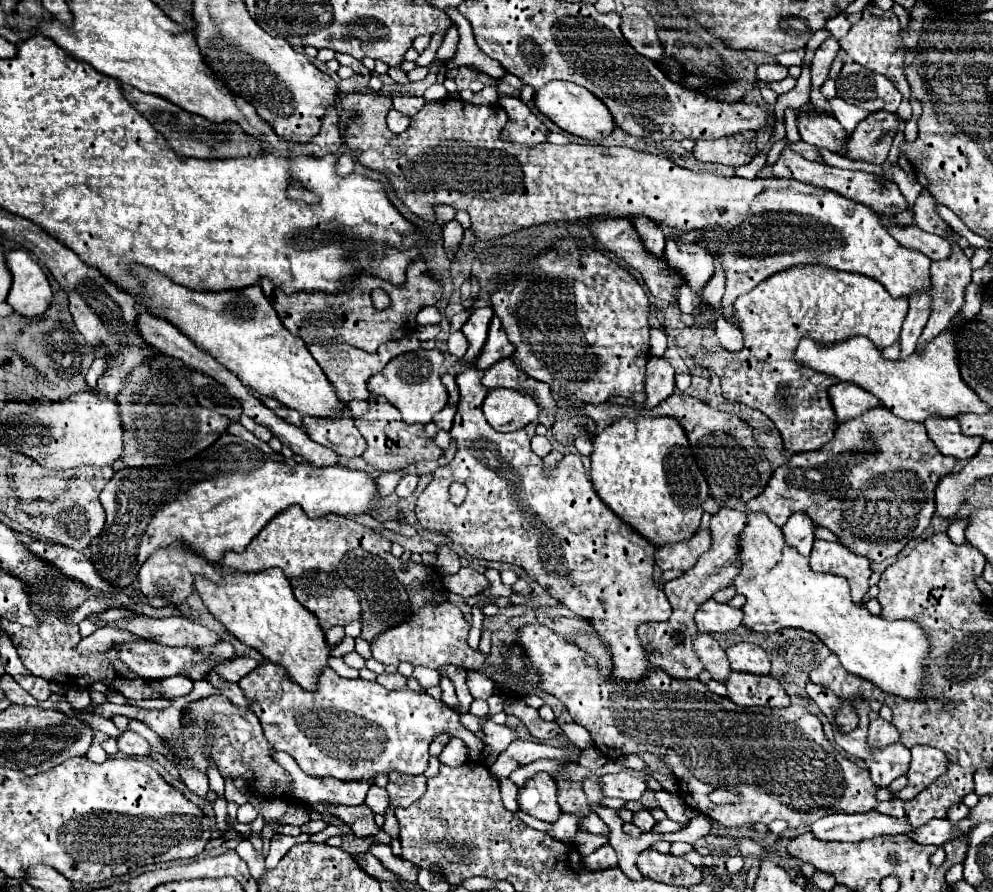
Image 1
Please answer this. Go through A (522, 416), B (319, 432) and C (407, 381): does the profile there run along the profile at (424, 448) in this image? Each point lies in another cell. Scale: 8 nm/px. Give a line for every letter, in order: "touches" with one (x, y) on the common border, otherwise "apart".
A: apart
B: touches (361, 435)
C: touches (398, 410)

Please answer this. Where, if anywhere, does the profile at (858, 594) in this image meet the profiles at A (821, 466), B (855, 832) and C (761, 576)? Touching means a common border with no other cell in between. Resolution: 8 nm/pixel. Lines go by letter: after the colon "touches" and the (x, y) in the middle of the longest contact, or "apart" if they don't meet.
A: touches (853, 552)
B: apart
C: touches (837, 575)

